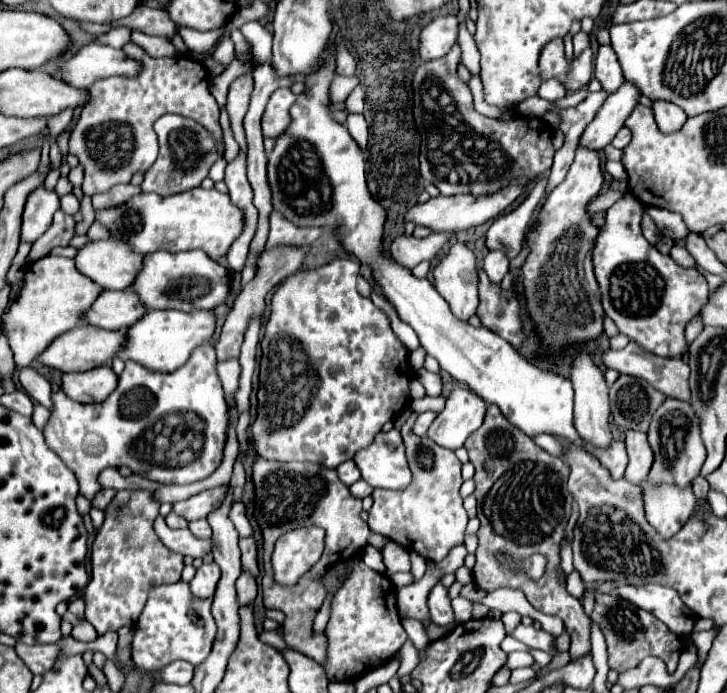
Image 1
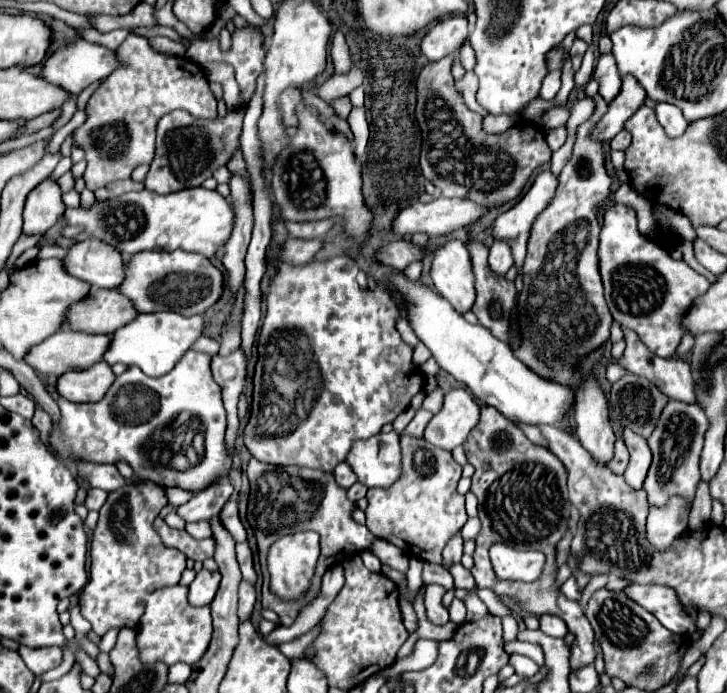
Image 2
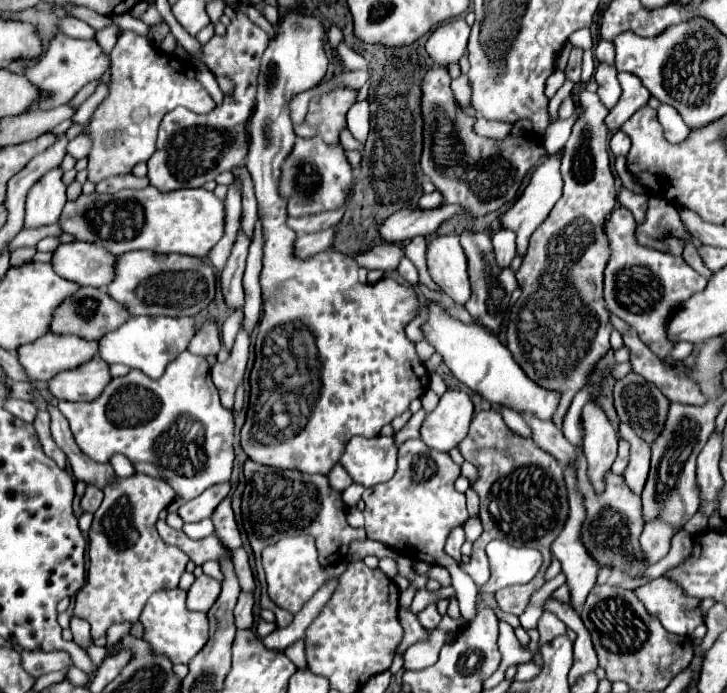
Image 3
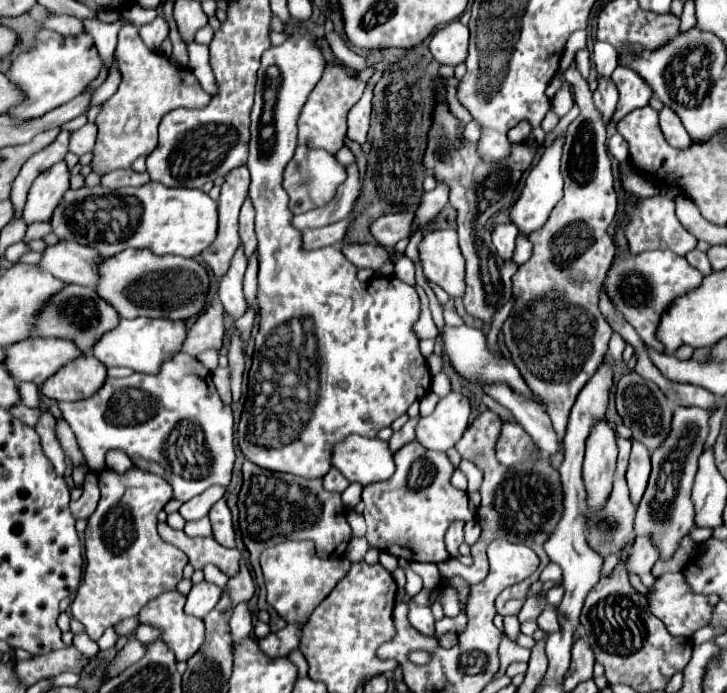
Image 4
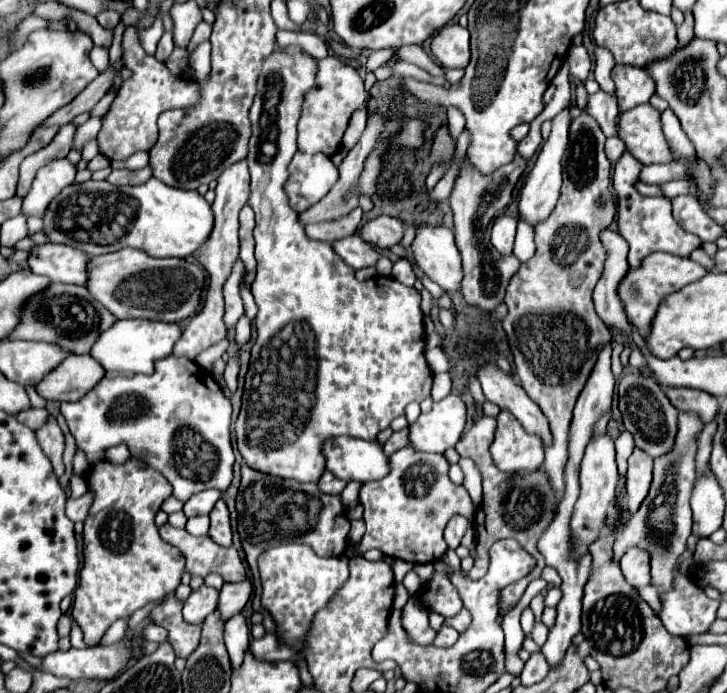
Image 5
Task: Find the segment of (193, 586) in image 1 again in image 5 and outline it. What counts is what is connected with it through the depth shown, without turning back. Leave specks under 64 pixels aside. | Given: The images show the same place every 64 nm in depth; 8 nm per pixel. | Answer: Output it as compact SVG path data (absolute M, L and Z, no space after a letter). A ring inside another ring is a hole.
M208 586L198 588L198 590L192 592L190 598L184 602L184 608L182 608L184 620L190 622L190 624L202 624L204 618L206 618L210 612L214 612L216 602L218 602L218 590L208 588Z

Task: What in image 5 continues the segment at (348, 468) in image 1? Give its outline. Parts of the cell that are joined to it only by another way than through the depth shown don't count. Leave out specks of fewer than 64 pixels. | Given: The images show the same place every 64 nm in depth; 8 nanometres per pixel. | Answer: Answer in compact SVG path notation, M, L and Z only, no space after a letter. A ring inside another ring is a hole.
M324 472L322 478L318 480L318 488L324 492L324 494L340 494L346 486L346 480L340 480L336 476L332 476L332 472Z

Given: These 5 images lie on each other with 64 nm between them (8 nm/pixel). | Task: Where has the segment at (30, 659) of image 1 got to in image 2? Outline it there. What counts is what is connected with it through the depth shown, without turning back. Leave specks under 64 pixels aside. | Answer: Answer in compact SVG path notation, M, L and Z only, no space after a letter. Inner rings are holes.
M20 646L18 654L22 656L26 666L36 676L56 668L62 662L62 650L60 648L28 648L28 646Z

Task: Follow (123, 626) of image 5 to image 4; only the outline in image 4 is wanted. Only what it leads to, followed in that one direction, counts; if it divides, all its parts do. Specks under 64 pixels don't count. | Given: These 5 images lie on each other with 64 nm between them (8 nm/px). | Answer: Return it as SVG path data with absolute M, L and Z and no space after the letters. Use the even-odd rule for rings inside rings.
M108 628L104 634L102 634L102 638L98 640L98 646L100 646L100 650L110 650L116 642L118 642L118 632L114 630L114 628Z

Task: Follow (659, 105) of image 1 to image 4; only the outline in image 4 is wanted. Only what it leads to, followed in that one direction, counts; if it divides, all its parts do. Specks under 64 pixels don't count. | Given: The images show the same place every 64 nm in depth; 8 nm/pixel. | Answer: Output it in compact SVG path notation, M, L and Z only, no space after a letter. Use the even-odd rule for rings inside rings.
M666 106L660 112L660 128L670 146L674 146L674 148L690 148L692 146L692 140L690 140L688 132L684 130L680 118Z

